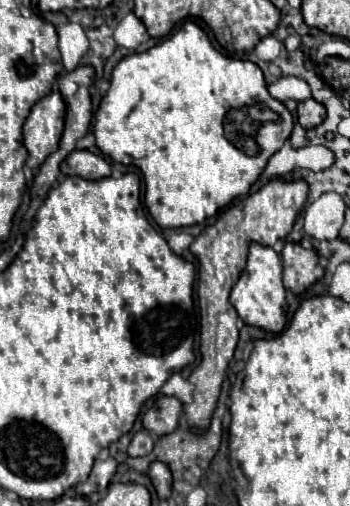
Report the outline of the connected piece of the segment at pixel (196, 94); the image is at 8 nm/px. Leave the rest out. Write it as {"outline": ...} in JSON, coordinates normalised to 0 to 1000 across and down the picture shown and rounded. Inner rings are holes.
{"outline":[[[531,40],[520,47],[514,59],[503,59],[486,75],[474,75],[469,83],[434,91],[429,99],[406,103],[406,107],[371,107],[360,115],[349,115],[331,130],[326,130],[326,142],[320,142],[320,158],[314,158],[314,178],[303,182],[303,190],[291,194],[286,202],[286,213],[274,221],[274,245],[269,245],[269,269],[274,269],[274,289],[314,312],[326,312],[331,320],[349,320],[349,324],[383,324],[406,336],[411,344],[411,360],[417,360],[417,379],[411,379],[411,399],[417,399],[417,411],[429,419],[429,427],[440,431],[440,439],[457,447],[457,451],[526,451],[526,447],[549,447],[549,443],[571,443],[583,435],[600,435],[611,431],[623,419],[634,419],[669,391],[691,387],[691,383],[709,383],[714,368],[743,352],[766,312],[794,300],[806,292],[806,285],[829,273],[829,261],[834,261],[834,225],[823,221],[823,213],[794,202],[789,194],[777,194],[766,186],[766,170],[760,170],[760,158],[749,150],[749,138],[726,126],[726,123],[709,123],[709,119],[669,119],[669,115],[651,115],[640,107],[629,107],[594,67],[549,40]],[[754,245],[789,245],[794,257],[789,257],[789,269],[777,269],[777,277],[766,277],[760,285],[737,285],[731,281],[731,261],[754,249]]]}

